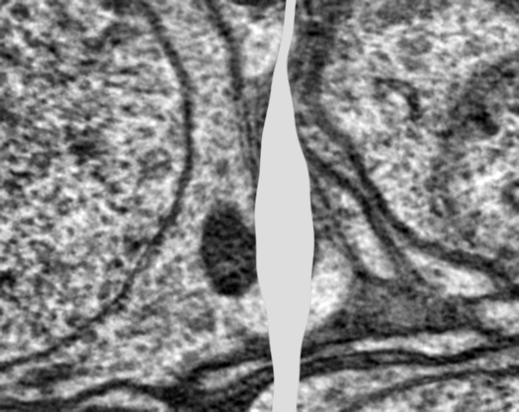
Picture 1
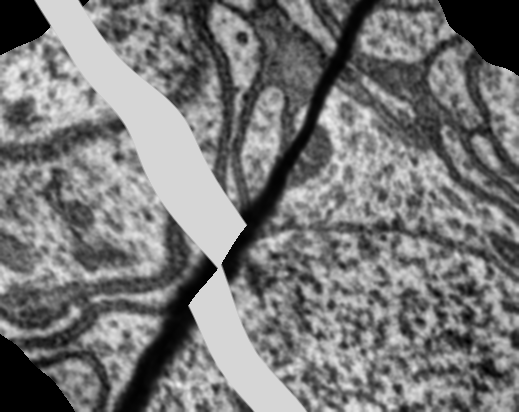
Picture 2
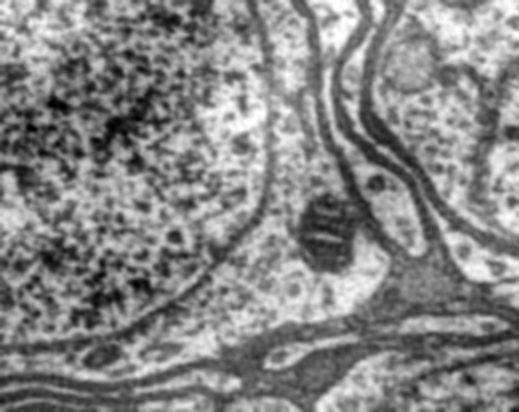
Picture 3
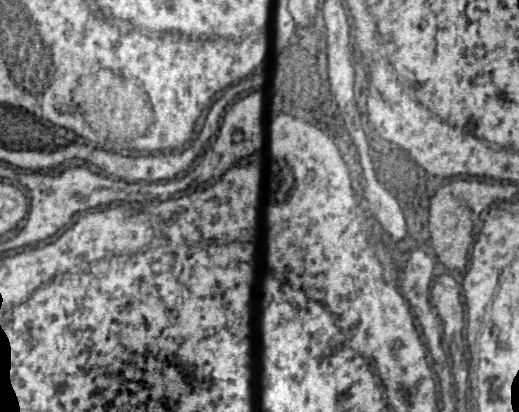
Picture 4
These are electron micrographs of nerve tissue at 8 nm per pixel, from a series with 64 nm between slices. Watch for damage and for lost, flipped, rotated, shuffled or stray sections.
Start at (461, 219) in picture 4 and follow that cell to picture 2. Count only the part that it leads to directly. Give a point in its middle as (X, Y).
(446, 79)

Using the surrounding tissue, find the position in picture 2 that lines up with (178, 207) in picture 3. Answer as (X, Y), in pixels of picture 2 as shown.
(356, 293)

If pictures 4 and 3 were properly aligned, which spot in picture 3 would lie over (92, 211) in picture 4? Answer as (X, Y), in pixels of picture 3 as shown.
(309, 30)

